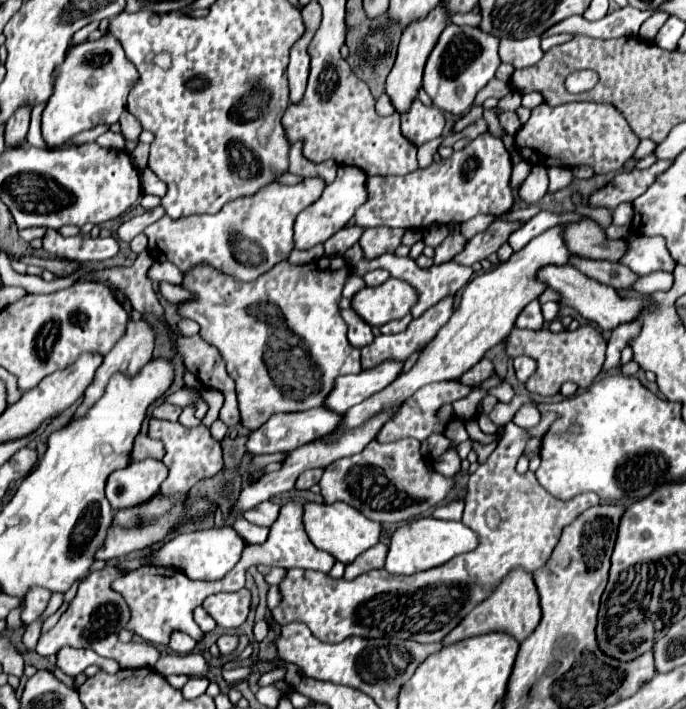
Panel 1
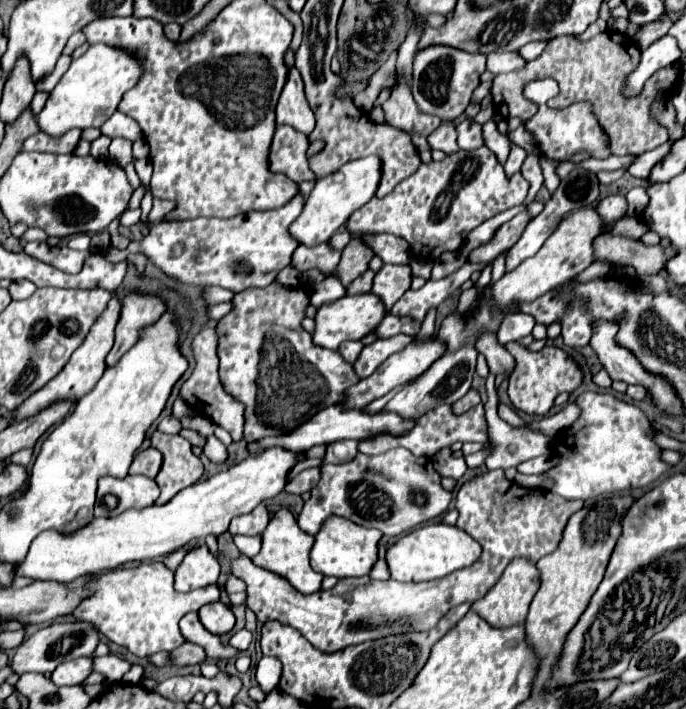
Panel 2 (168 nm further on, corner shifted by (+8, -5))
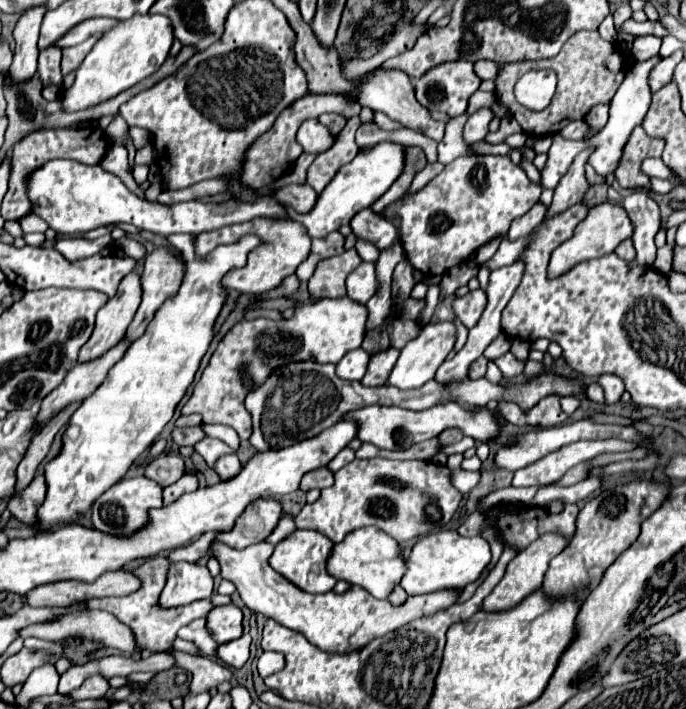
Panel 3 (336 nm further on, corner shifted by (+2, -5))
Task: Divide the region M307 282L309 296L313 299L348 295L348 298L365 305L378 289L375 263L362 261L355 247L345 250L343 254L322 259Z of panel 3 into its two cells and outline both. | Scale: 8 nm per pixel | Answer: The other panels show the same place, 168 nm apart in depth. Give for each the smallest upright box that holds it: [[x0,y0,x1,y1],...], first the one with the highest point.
[[307,247,362,299],[346,262,378,304]]

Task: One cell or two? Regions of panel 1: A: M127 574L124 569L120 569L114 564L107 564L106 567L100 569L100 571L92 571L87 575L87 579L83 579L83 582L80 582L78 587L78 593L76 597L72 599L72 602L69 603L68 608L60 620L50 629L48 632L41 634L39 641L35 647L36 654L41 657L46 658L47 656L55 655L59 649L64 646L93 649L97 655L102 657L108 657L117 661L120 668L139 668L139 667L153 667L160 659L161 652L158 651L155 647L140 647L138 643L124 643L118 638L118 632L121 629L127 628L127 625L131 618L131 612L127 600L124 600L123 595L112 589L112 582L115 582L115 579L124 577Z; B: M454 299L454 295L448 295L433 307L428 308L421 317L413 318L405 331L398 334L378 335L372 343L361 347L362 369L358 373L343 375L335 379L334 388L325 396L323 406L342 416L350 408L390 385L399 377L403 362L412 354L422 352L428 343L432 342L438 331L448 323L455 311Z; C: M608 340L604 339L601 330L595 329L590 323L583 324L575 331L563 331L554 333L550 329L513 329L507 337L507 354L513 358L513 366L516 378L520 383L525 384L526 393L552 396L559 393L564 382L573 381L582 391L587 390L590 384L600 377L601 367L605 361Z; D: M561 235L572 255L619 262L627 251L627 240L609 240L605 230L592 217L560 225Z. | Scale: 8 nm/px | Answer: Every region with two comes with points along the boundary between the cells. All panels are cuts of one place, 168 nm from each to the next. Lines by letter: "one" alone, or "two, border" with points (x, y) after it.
A: one
B: two, border (402, 362), (389, 359), (362, 369)
C: two, border (513, 358), (526, 355), (531, 356), (535, 360), (535, 371), (525, 384)
D: one

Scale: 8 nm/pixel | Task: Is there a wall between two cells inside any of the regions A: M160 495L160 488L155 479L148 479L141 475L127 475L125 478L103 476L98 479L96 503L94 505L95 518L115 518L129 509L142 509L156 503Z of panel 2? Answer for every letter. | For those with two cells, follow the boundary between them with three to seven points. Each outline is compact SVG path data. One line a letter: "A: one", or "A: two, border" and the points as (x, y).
A: one

